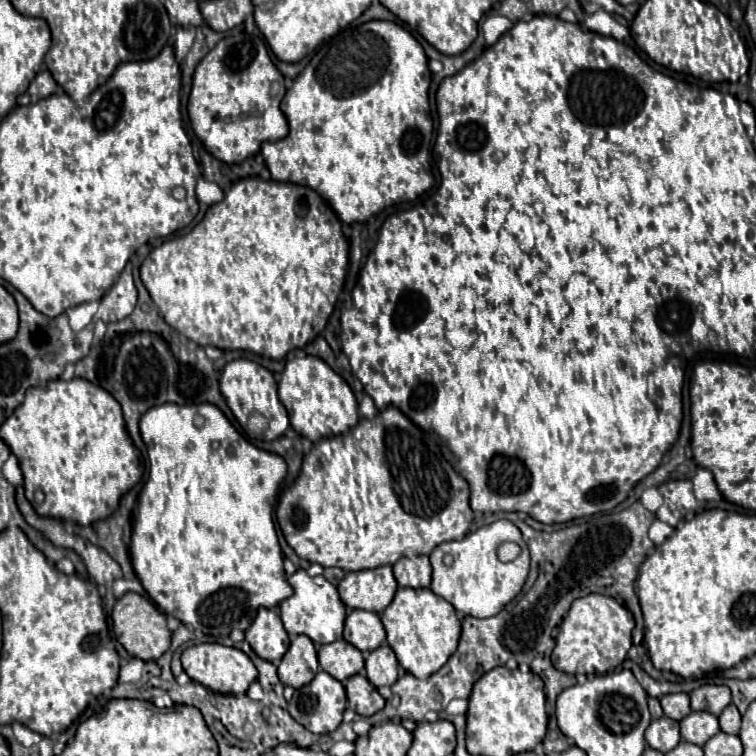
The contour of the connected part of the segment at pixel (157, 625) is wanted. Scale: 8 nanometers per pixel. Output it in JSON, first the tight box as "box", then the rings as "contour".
{"box":[114,593,170,661],"contour":[[[126,593],[114,605],[114,633],[132,657],[142,661],[156,661],[170,647],[170,629],[166,627],[166,615],[158,607],[138,593]]]}

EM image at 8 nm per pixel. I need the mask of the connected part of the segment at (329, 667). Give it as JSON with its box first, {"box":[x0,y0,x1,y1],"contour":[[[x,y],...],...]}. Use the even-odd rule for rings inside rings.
{"box":[318,639,364,683],"contour":[[[344,639],[322,645],[318,649],[318,661],[326,673],[330,673],[334,679],[338,679],[342,683],[346,683],[348,677],[352,677],[364,669],[362,653]]]}

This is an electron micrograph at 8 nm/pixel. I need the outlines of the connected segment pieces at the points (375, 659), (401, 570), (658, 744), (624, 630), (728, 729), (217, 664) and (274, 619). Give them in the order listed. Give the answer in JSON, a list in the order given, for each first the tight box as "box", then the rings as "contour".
[{"box":[366,645,398,687],"contour":[[[382,645],[368,653],[366,677],[374,687],[392,685],[398,679],[398,659],[388,645]]]},{"box":[394,555,432,587],"contour":[[[426,555],[402,557],[394,567],[394,577],[400,587],[430,587],[432,567]]]},{"box":[646,717,680,753],"contour":[[[660,717],[660,719],[652,721],[650,727],[646,729],[646,741],[652,749],[656,749],[660,753],[668,753],[670,749],[674,749],[680,743],[678,721],[670,719],[670,717]]]},{"box":[552,593,632,675],"contour":[[[600,593],[580,597],[572,603],[568,615],[560,625],[556,647],[552,651],[552,663],[558,671],[570,675],[606,673],[626,659],[626,653],[632,647],[632,629],[632,613],[622,607],[616,599]]]},{"box":[720,705,740,735],"contour":[[[728,705],[720,715],[720,729],[730,735],[738,735],[740,731],[740,713],[736,705]]]},{"box":[182,643,258,695],"contour":[[[202,643],[188,647],[182,653],[182,667],[190,675],[190,679],[198,681],[200,685],[216,691],[216,693],[232,693],[232,695],[242,695],[250,687],[252,681],[256,681],[258,671],[250,657],[242,653],[236,647],[224,647],[218,643]]]},{"box":[246,609,290,663],"contour":[[[258,609],[256,619],[246,631],[246,641],[254,649],[254,653],[270,663],[278,663],[288,651],[290,639],[286,629],[282,627],[282,619],[272,609]]]}]

